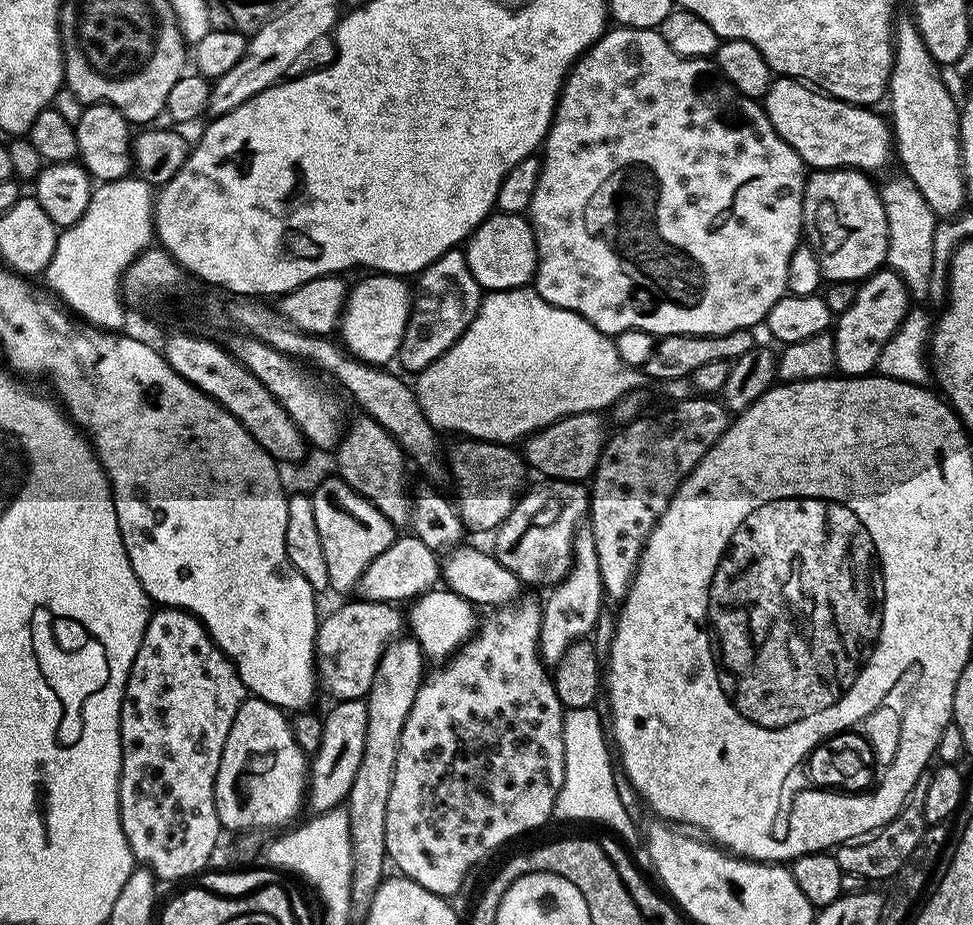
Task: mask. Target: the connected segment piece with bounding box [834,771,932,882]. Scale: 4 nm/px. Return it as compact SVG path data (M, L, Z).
M931 771L921 774L914 790L908 795L908 802L886 827L859 842L841 844L835 849L836 861L844 874L858 874L866 882L888 879L891 881L913 859L915 847L921 844L926 829L924 803L931 777Z

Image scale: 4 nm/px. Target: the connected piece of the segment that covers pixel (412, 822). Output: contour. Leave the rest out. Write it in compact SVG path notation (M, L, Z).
M527 594L521 595L515 603L508 602L503 606L497 607L488 617L479 621L478 627L473 631L472 635L456 649L455 653L443 661L439 665L437 672L429 671L425 675L424 683L421 684L418 690L418 698L414 698L414 706L410 710L410 714L406 718L406 726L402 730L402 738L400 739L400 749L398 750L398 762L396 763L396 773L394 774L394 786L390 786L390 802L386 802L386 842L385 850L387 852L387 859L393 864L396 863L395 871L401 876L406 876L418 886L422 886L426 890L430 890L436 896L445 898L452 898L452 895L459 890L464 884L464 879L468 876L468 871L479 862L483 856L491 854L495 848L503 846L507 840L512 840L515 836L520 836L523 832L532 832L535 828L543 826L547 820L553 819L553 812L555 810L555 800L558 798L559 791L562 790L564 784L564 752L563 752L563 718L565 709L560 705L560 699L556 693L556 685L553 677L550 675L549 669L546 667L544 659L540 657L540 627L542 626L542 604L538 599L535 600L532 596Z

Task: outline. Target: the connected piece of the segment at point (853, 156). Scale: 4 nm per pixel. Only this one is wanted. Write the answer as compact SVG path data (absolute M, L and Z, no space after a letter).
M780 76L768 85L768 93L762 98L764 113L770 118L774 130L798 153L809 169L822 168L859 168L865 174L876 174L879 168L888 164L888 159L894 156L894 137L887 119L884 120L868 106L848 104L837 100L826 92L821 92L809 86L805 81L791 76Z

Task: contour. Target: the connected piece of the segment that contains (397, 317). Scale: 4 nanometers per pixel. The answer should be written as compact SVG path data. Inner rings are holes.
M368 274L365 280L354 283L344 299L344 312L340 316L338 336L343 347L357 360L377 366L388 366L396 360L396 351L402 342L406 322L412 309L412 292L399 276Z

